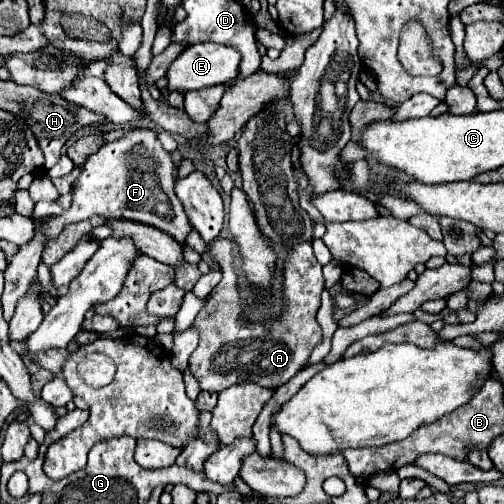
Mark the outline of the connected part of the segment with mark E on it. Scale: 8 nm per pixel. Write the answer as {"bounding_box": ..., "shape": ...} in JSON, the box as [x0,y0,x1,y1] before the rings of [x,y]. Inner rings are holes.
{"bounding_box":[167,43,241,91],"shape":[[[197,43],[197,45],[189,45],[169,67],[167,71],[167,81],[169,81],[169,89],[173,91],[199,91],[199,89],[207,89],[207,87],[215,87],[215,85],[227,85],[237,77],[239,71],[239,63],[241,63],[241,53],[235,51],[233,47],[227,45],[219,45],[219,43]]]}

